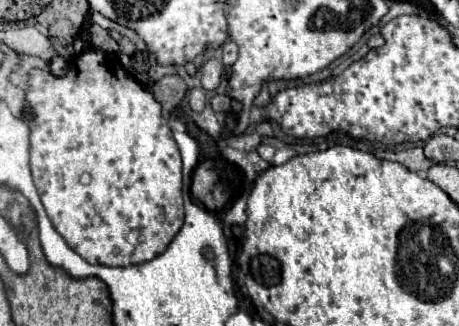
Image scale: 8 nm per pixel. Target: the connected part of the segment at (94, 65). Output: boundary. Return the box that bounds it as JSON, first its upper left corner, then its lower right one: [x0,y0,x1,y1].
[24,49,184,267]

